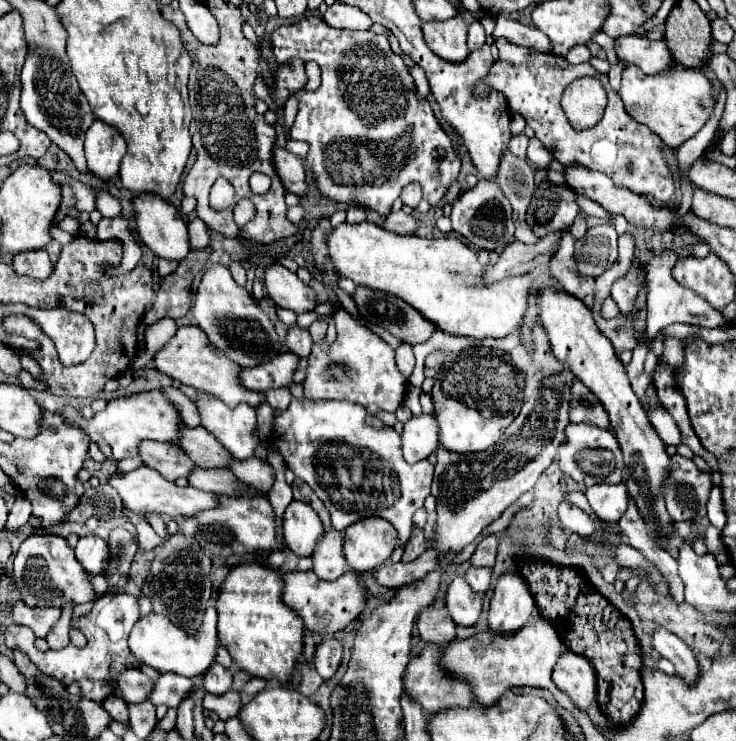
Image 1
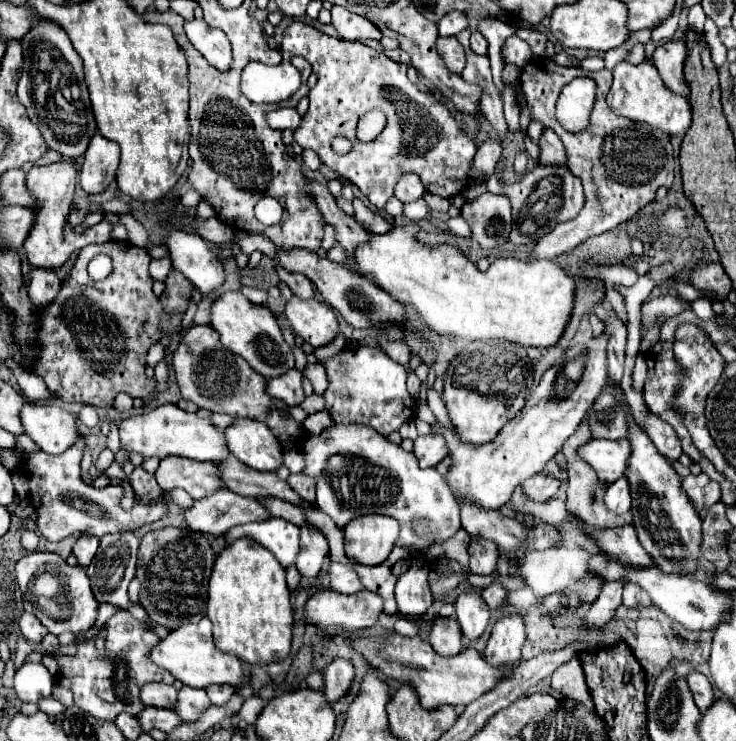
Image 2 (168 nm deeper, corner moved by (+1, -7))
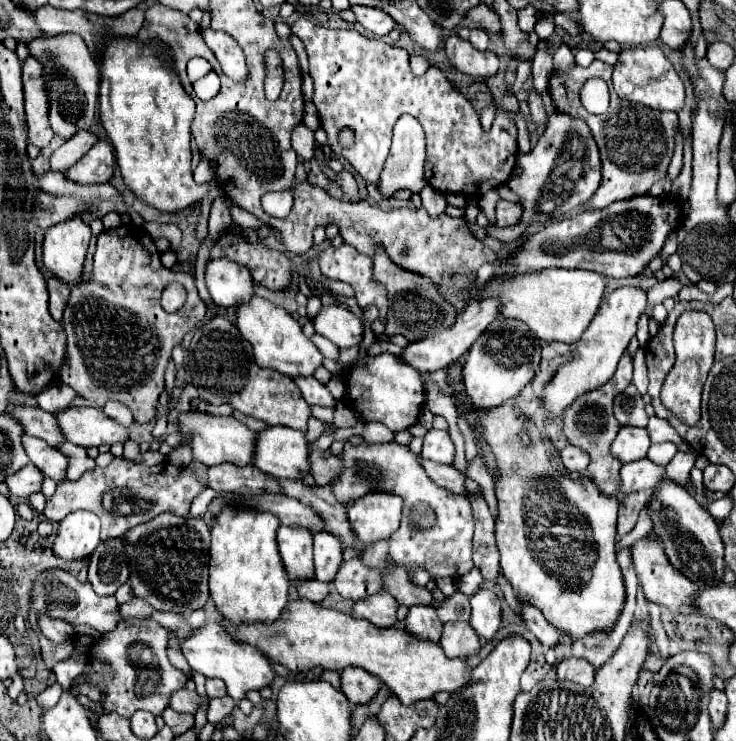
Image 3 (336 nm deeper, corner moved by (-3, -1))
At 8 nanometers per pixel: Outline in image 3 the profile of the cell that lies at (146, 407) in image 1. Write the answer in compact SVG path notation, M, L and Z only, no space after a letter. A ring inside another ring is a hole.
M186 411L178 415L176 433L180 433L182 447L190 447L194 461L202 465L216 465L216 463L236 463L240 467L252 463L256 433L250 431L246 425L236 421L234 417L218 417L202 411Z

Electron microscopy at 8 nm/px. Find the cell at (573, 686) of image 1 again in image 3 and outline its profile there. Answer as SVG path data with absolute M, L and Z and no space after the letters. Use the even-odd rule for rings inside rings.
M570 657L570 659L564 659L556 665L556 675L560 681L572 681L576 685L590 687L594 683L596 669L586 659Z

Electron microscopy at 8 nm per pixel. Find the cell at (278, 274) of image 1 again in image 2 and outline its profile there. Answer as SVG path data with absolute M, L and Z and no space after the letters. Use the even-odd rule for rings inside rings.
M292 297L286 305L286 319L292 331L312 347L326 347L340 335L336 313L316 299L302 301Z

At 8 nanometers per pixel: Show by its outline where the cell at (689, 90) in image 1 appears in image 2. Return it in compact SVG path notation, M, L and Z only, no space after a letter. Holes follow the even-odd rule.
M622 61L614 67L612 73L614 73L614 81L612 81L612 87L610 87L606 101L616 115L624 115L632 121L644 121L644 123L648 123L656 129L662 129L670 135L678 135L678 133L688 131L690 117L692 117L692 109L688 105L688 99L672 93L664 85L660 73L656 71L656 67L650 61L642 61L640 65L630 65L630 63Z

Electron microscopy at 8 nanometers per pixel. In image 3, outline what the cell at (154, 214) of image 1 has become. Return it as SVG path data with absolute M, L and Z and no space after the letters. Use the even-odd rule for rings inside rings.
M226 257L208 261L204 279L212 301L220 307L236 307L254 295L250 271Z

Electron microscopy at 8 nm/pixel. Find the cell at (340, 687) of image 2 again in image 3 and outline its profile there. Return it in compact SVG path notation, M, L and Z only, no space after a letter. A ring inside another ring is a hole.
M346 667L340 673L340 691L350 703L368 703L378 693L378 689L380 681L360 667Z

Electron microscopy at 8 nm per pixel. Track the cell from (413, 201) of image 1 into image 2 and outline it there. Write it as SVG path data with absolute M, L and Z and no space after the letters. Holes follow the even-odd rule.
M404 171L396 185L394 185L394 195L402 201L402 203L408 203L408 201L416 201L424 195L424 187L420 183L420 177L416 173L408 173Z

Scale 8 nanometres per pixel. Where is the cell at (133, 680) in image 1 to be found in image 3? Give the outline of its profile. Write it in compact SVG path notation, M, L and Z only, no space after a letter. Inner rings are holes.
M178 689L170 697L170 709L180 713L196 713L198 705L200 705L200 697L192 689Z

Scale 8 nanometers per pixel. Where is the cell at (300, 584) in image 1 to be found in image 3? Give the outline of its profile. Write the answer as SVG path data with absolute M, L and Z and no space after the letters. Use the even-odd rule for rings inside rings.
M380 591L366 599L356 601L352 607L352 615L360 617L360 619L368 619L376 627L394 627L394 625L398 625L396 609L398 609L398 605L396 605L394 597L386 591Z

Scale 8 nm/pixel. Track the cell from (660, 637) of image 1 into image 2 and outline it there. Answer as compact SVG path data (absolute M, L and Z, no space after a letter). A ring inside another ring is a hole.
M694 671L694 673L688 675L688 685L690 685L692 693L694 693L694 701L696 701L698 709L702 713L706 713L708 705L712 705L712 701L714 701L714 689L712 689L710 681L702 673Z

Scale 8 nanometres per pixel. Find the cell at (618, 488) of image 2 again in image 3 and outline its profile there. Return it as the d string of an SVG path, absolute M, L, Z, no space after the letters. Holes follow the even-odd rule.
M640 459L636 463L626 463L620 469L620 485L618 491L622 495L630 495L636 491L652 489L660 477L664 475L664 467L652 463L650 459Z

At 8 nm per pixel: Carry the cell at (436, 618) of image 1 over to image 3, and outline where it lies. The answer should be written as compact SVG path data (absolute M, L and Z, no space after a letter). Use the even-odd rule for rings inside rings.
M448 621L444 623L440 647L448 657L470 657L480 649L480 639L466 621Z

